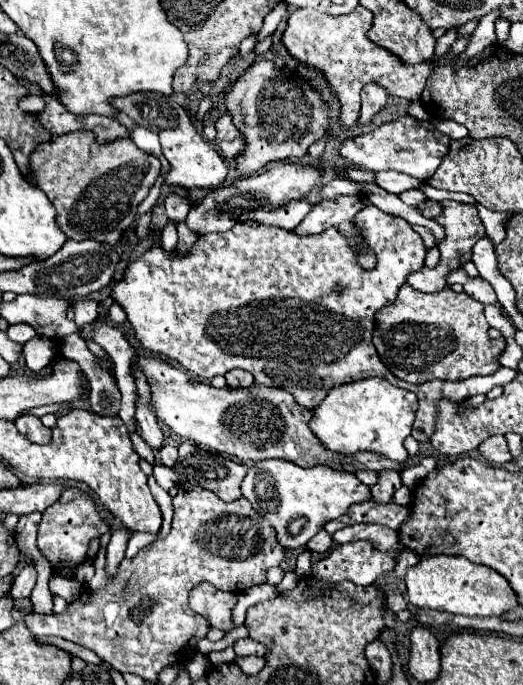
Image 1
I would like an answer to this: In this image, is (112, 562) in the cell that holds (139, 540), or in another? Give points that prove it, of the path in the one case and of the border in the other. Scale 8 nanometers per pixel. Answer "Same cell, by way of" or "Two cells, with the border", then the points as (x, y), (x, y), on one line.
Two cells, with the border (125, 557), (128, 542), (131, 538), (131, 535)

